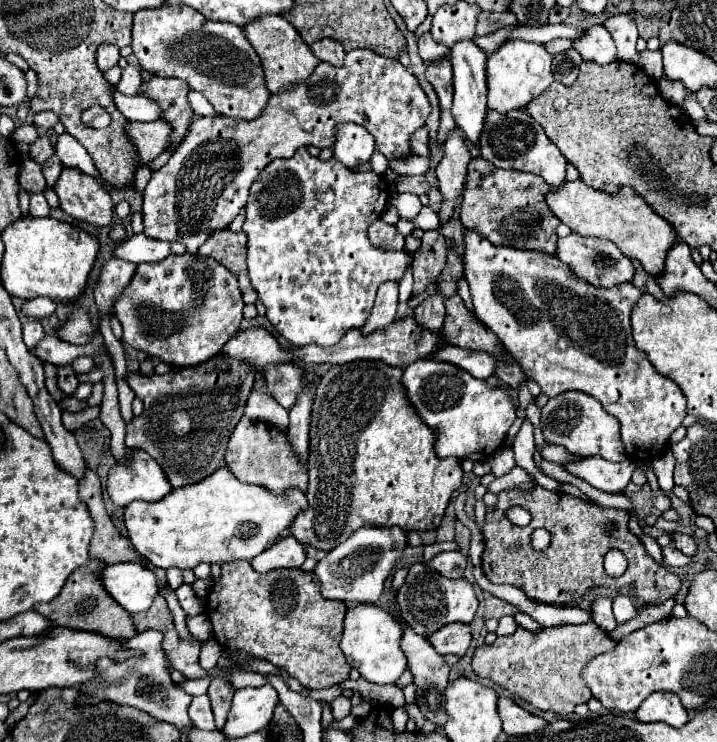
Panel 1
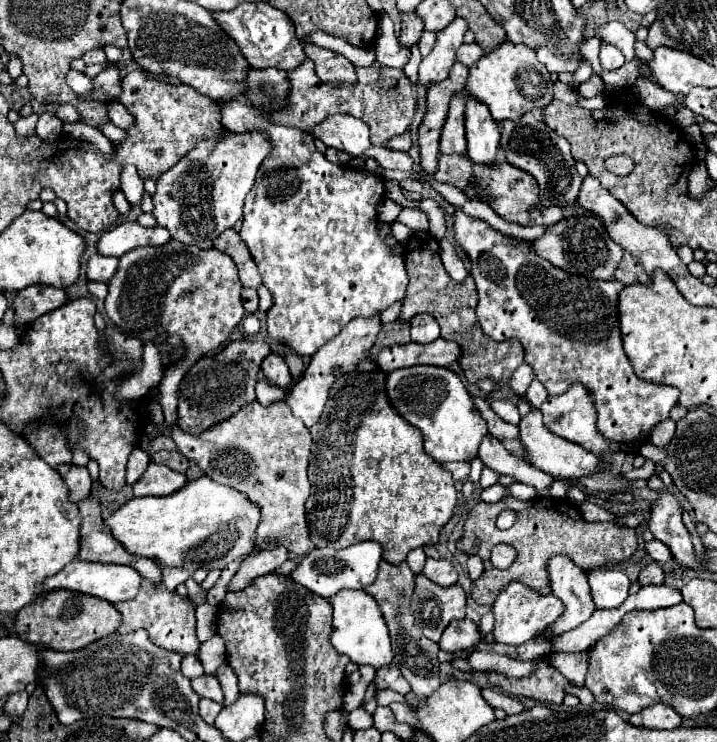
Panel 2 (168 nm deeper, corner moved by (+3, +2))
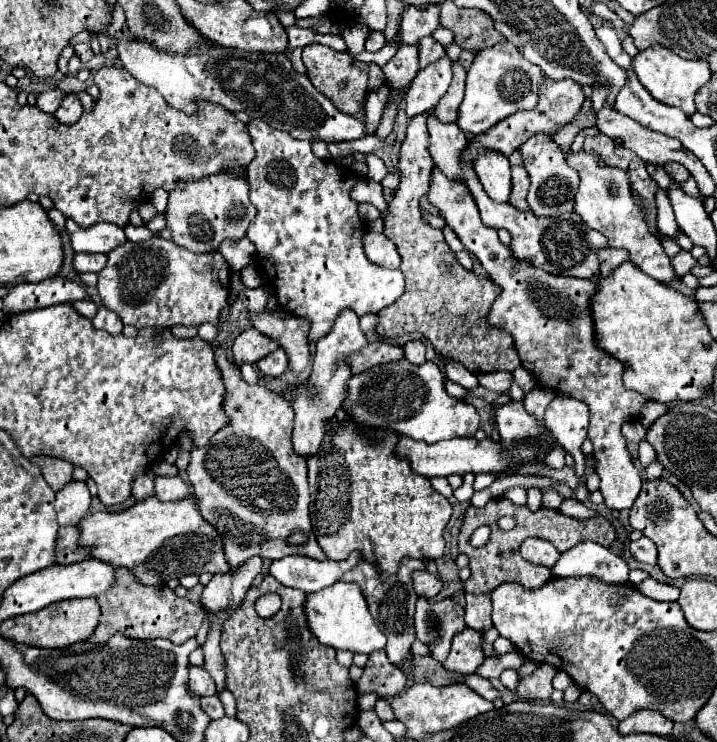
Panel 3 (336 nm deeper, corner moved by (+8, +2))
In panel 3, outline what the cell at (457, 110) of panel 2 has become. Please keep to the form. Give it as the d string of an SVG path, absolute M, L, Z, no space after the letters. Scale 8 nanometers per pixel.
M460 61L452 63L452 71L454 71L454 79L452 85L448 87L446 95L438 101L434 113L438 115L440 121L444 123L454 123L458 117L458 107L462 103L464 97L464 79L466 79L466 69L460 65Z

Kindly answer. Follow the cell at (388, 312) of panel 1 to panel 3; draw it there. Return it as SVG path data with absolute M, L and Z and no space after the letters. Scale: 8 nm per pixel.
M342 311L340 319L336 319L336 323L332 325L332 331L328 335L324 335L324 339L320 339L320 343L316 343L314 369L312 369L312 375L310 375L308 381L318 389L318 397L310 399L304 391L298 391L290 399L290 405L296 411L292 441L294 441L294 451L300 457L308 459L308 457L314 457L318 453L322 437L326 433L324 425L336 413L336 409L342 407L344 393L346 393L346 381L352 377L350 367L344 363L344 357L348 353L360 351L366 345L368 345L368 339L358 327L358 315L352 315L352 311Z

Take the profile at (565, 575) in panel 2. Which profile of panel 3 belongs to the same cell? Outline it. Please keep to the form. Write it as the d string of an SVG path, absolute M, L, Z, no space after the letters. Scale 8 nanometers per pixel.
M526 539L522 545L520 545L520 555L530 561L530 563L536 563L536 565L544 565L548 569L554 567L554 563L558 561L560 553L556 551L556 547L546 541L546 539Z

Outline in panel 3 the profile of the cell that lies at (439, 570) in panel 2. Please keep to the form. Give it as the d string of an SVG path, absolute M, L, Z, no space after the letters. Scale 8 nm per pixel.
M414 571L412 573L412 583L414 583L416 595L420 595L420 597L436 597L442 589L442 581L436 579L428 571Z

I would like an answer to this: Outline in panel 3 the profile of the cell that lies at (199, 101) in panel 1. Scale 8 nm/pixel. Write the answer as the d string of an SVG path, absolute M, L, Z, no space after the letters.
M262 119L250 121L248 131L256 149L256 159L248 165L250 201L258 209L258 215L250 223L246 237L256 245L258 267L264 279L276 289L280 305L292 315L310 321L310 343L316 343L330 331L342 309L352 309L362 317L392 305L404 293L404 275L402 271L372 263L364 253L362 237L366 225L358 217L358 203L350 197L350 189L360 175L332 159L318 159L312 153L310 141L300 141L284 131L272 129Z

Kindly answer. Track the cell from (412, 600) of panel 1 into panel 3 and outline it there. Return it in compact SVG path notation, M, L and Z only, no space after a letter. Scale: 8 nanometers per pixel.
M424 597L416 603L416 637L430 649L430 655L442 663L448 657L450 643L456 633L460 633L466 623L460 609L460 623L450 623L448 613L454 609L454 599L442 599L436 603L426 601Z

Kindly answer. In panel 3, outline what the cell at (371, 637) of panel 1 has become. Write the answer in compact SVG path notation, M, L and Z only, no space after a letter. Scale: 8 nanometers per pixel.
M336 581L330 587L324 587L324 591L314 591L312 595L306 595L304 613L312 633L322 645L330 645L334 649L348 649L352 653L366 653L366 655L386 647L386 635L372 619L366 599L360 587L356 587L356 583Z

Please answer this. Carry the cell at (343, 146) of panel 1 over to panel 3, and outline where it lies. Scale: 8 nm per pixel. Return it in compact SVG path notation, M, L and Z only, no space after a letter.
M122 35L116 39L116 51L122 59L122 65L144 85L158 89L158 93L166 99L168 105L178 107L186 115L196 115L198 101L210 101L216 105L226 107L228 111L246 111L250 117L264 119L270 127L280 131L288 131L294 139L308 139L308 141L352 141L364 135L364 125L360 119L338 111L320 91L314 89L308 75L300 75L294 71L288 55L260 55L252 51L232 51L222 45L200 45L186 55L168 55L162 49L156 49L146 39L136 39L134 35Z

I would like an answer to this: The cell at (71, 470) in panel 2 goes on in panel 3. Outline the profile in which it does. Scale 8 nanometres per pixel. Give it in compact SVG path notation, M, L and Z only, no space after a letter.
M70 481L62 491L56 493L54 511L58 525L78 525L90 507L90 493L86 483Z

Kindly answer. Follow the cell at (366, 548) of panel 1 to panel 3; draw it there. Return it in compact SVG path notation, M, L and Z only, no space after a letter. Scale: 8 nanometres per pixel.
M352 553L344 561L316 561L308 557L284 557L284 559L272 561L268 573L286 587L312 593L338 581L358 561L362 561L360 553Z

